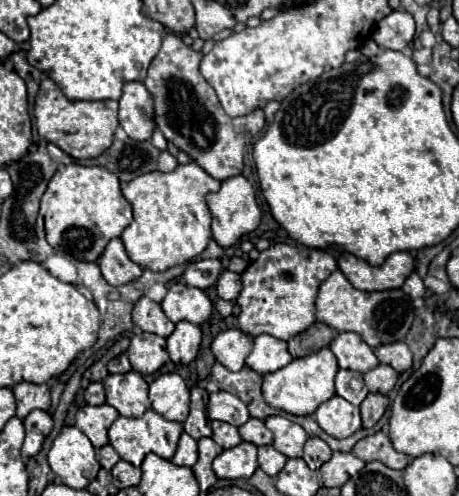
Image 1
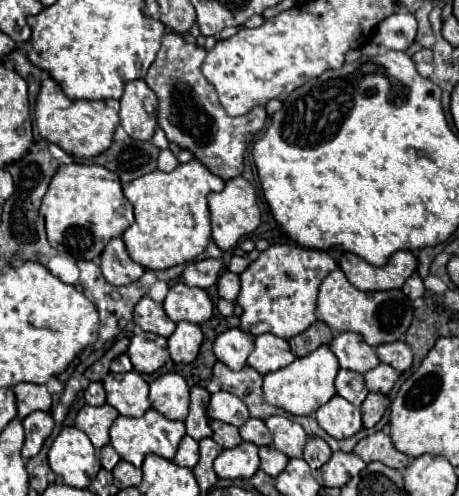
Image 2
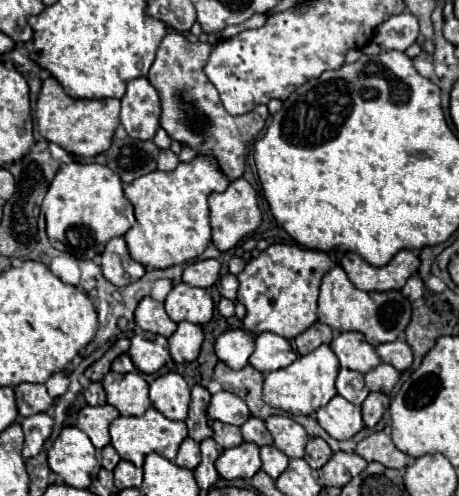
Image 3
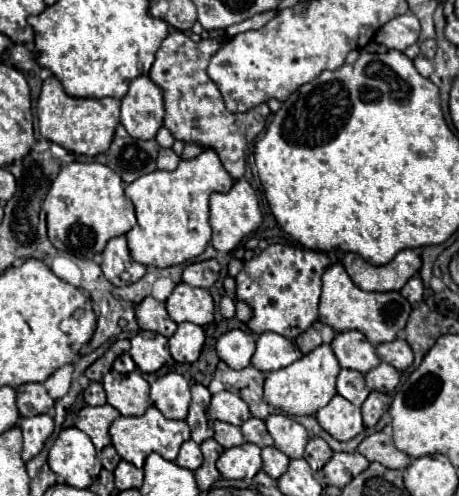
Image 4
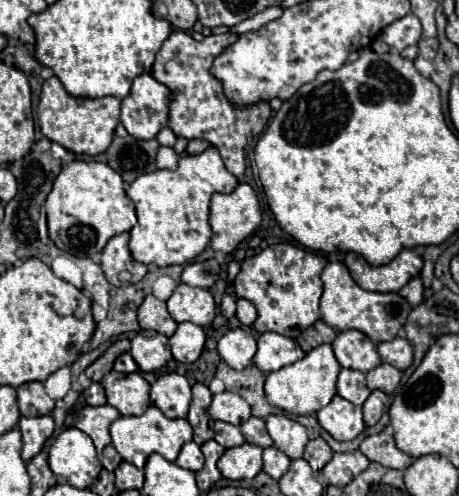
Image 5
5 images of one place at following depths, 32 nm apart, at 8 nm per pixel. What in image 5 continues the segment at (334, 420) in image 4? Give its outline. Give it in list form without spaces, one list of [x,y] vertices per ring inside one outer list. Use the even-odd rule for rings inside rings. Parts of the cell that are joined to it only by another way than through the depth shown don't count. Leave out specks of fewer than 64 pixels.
[[[334,396],[332,402],[316,414],[316,418],[320,426],[336,440],[354,440],[366,426],[362,420],[362,408],[342,396]]]

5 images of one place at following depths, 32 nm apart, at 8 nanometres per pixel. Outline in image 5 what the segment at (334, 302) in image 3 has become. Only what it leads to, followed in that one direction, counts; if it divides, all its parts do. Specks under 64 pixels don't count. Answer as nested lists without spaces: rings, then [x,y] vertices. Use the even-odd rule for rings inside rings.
[[[328,262],[322,272],[322,282],[324,282],[324,294],[320,300],[320,314],[322,314],[322,320],[334,330],[344,332],[354,328],[364,332],[372,342],[392,340],[402,330],[406,316],[410,312],[410,306],[400,294],[396,292],[380,294],[380,292],[368,292],[360,288],[352,280],[348,268],[342,262]]]

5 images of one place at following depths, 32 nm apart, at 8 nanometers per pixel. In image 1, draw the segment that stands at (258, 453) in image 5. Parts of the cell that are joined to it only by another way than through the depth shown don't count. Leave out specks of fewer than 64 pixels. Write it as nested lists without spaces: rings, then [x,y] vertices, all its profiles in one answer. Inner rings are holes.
[[[242,442],[230,450],[224,450],[220,456],[214,460],[214,472],[218,478],[250,478],[256,468],[258,468],[258,456],[256,456],[256,446]]]

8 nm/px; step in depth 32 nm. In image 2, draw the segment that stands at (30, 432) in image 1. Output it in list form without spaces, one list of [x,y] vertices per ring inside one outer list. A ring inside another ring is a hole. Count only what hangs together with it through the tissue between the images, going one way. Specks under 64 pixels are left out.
[[[32,412],[32,416],[26,416],[22,420],[24,432],[26,432],[26,440],[24,440],[24,448],[22,448],[22,458],[32,458],[40,452],[44,440],[50,436],[54,420],[48,412]]]

